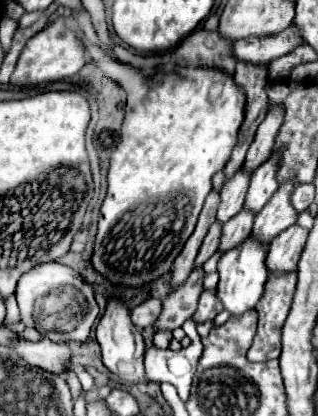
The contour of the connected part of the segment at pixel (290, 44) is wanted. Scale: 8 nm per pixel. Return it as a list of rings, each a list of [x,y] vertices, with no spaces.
[[[290,25],[290,29],[282,31],[282,35],[274,35],[274,39],[242,39],[232,45],[232,55],[236,61],[246,61],[252,65],[270,63],[272,59],[278,59],[286,53],[290,53],[296,45],[300,45],[302,39],[298,31]]]

